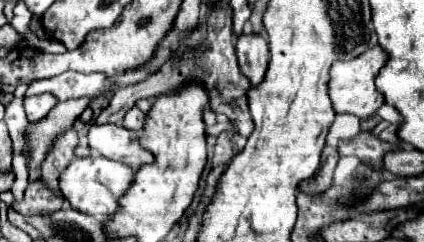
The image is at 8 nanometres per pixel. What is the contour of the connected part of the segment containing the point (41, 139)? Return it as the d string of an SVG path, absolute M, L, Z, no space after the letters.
M85 96L85 98L75 98L75 100L67 100L67 102L57 102L57 106L53 106L55 110L49 112L45 118L41 118L41 122L29 124L29 182L33 182L33 178L39 178L39 168L41 162L45 160L45 154L49 152L49 148L53 146L53 140L71 130L75 120L81 116L81 112L95 102L99 96Z

